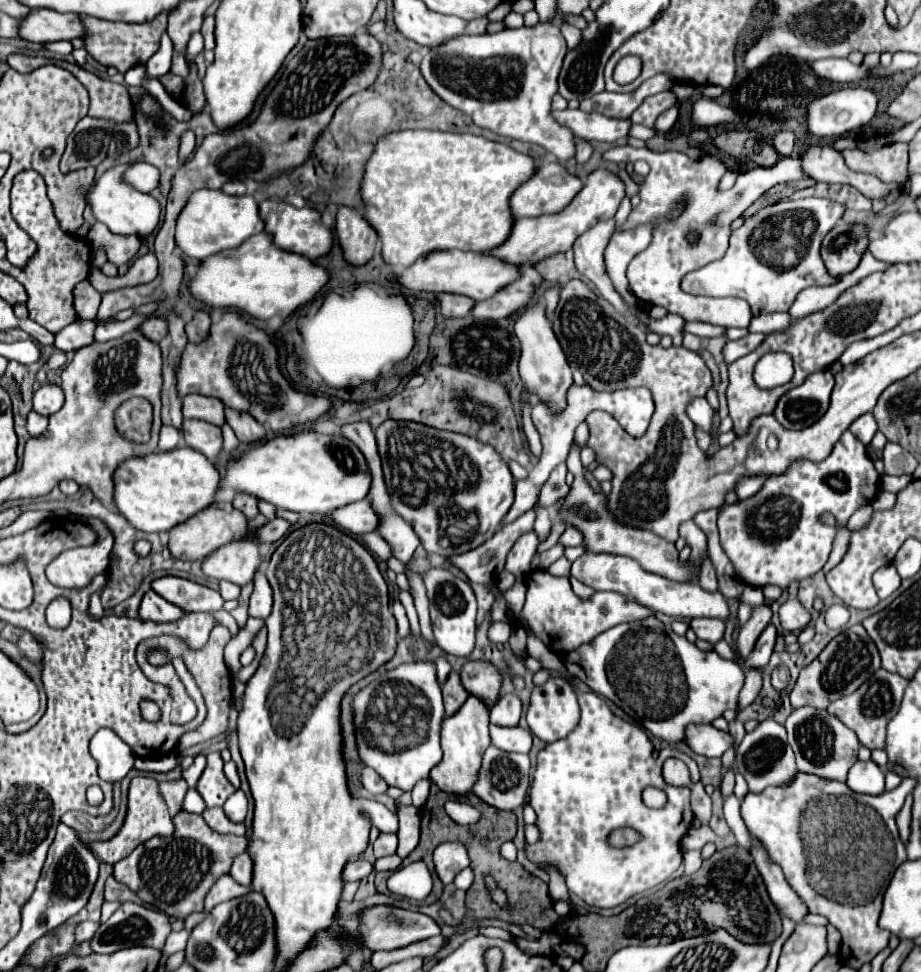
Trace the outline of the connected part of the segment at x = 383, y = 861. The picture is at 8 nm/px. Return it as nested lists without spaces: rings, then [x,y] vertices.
[[[392,854],[392,856],[378,858],[376,864],[374,864],[374,868],[376,868],[376,870],[396,870],[400,864],[402,864],[402,860],[400,860],[396,854]]]

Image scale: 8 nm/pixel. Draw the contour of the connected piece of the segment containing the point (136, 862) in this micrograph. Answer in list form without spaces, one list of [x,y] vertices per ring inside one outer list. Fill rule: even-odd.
[[[180,810],[174,816],[176,832],[172,836],[154,836],[140,844],[128,858],[114,864],[114,878],[126,884],[140,896],[142,902],[152,904],[172,918],[186,918],[192,912],[204,910],[204,898],[218,878],[230,874],[232,860],[246,852],[248,840],[244,836],[224,836],[204,822],[202,816]]]

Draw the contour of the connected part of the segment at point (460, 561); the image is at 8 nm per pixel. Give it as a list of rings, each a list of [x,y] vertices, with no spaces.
[[[528,510],[518,520],[508,526],[502,526],[490,540],[486,540],[476,550],[470,550],[460,556],[450,556],[452,566],[470,574],[470,582],[474,584],[490,584],[496,582],[500,572],[504,570],[508,550],[516,544],[520,536],[534,530],[536,510]]]

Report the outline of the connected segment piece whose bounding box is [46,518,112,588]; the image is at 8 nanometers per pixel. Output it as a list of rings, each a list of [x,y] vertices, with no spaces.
[[[88,518],[86,524],[98,532],[98,542],[90,548],[66,550],[46,568],[52,584],[62,588],[84,588],[96,574],[108,572],[108,556],[112,550],[112,534],[98,518]]]

